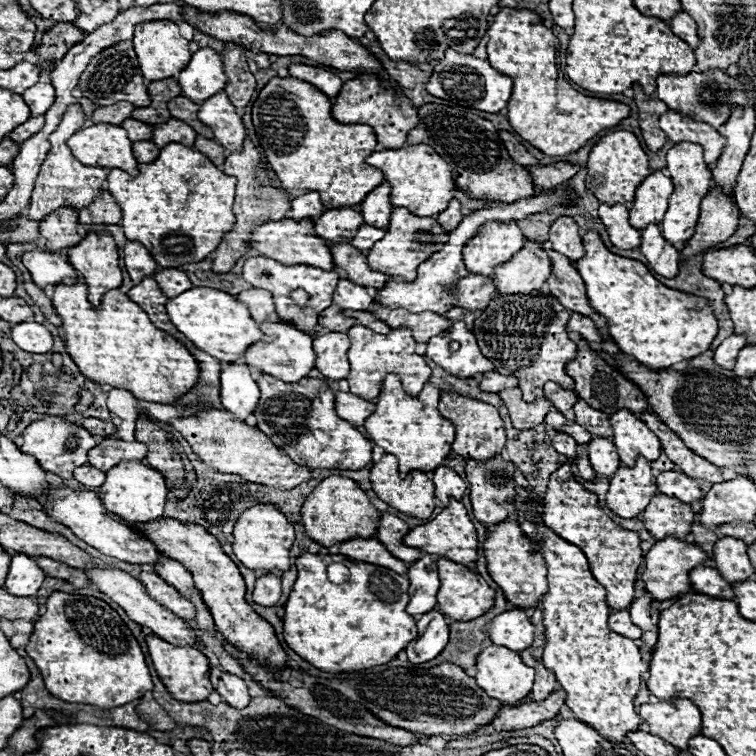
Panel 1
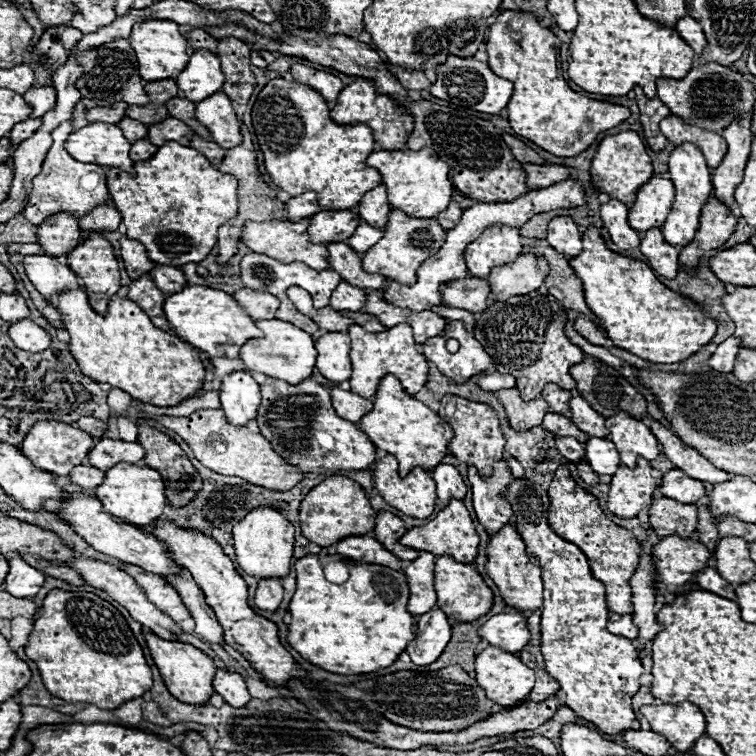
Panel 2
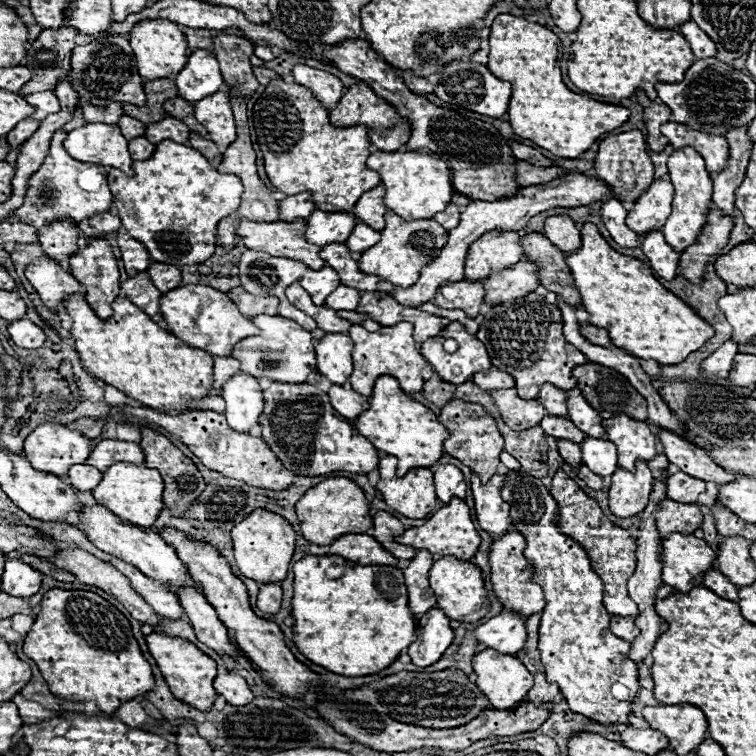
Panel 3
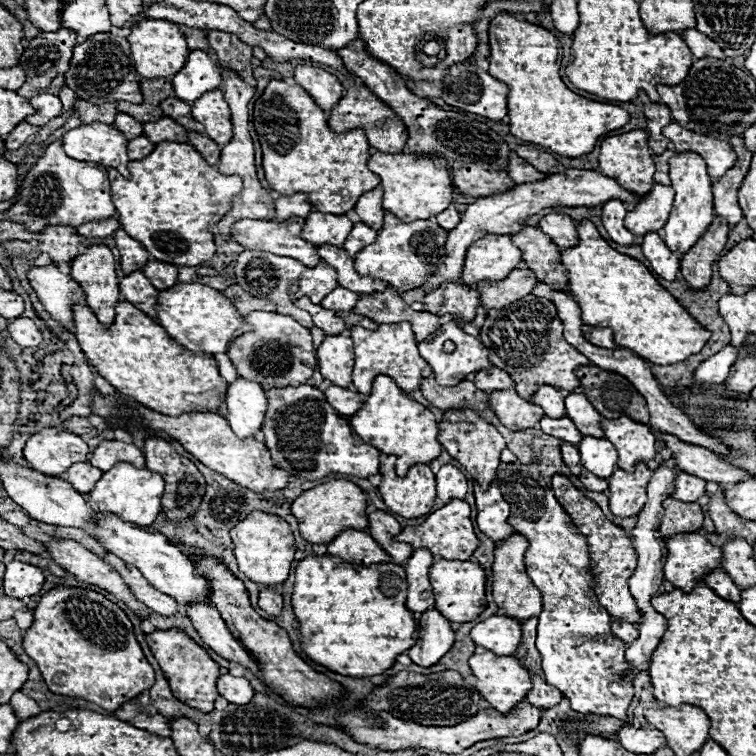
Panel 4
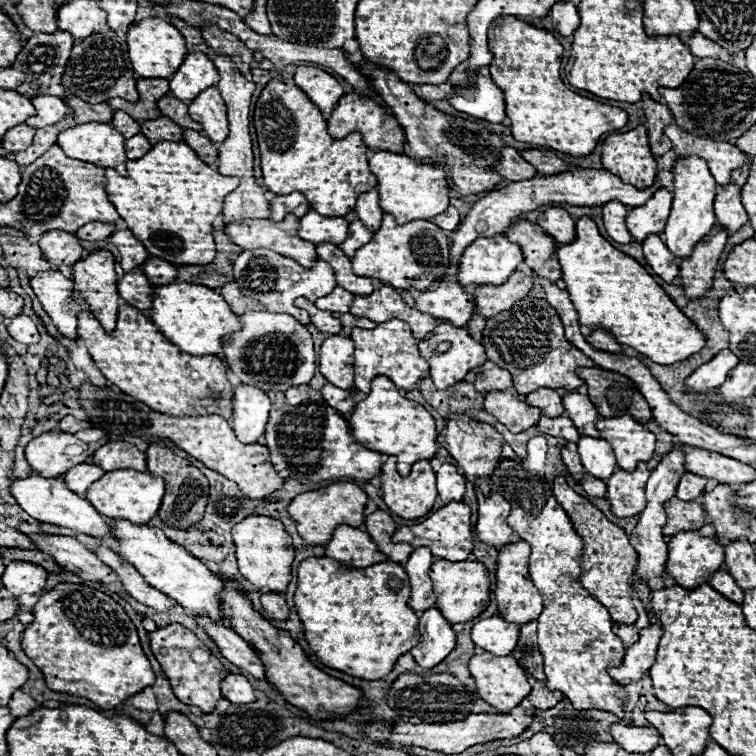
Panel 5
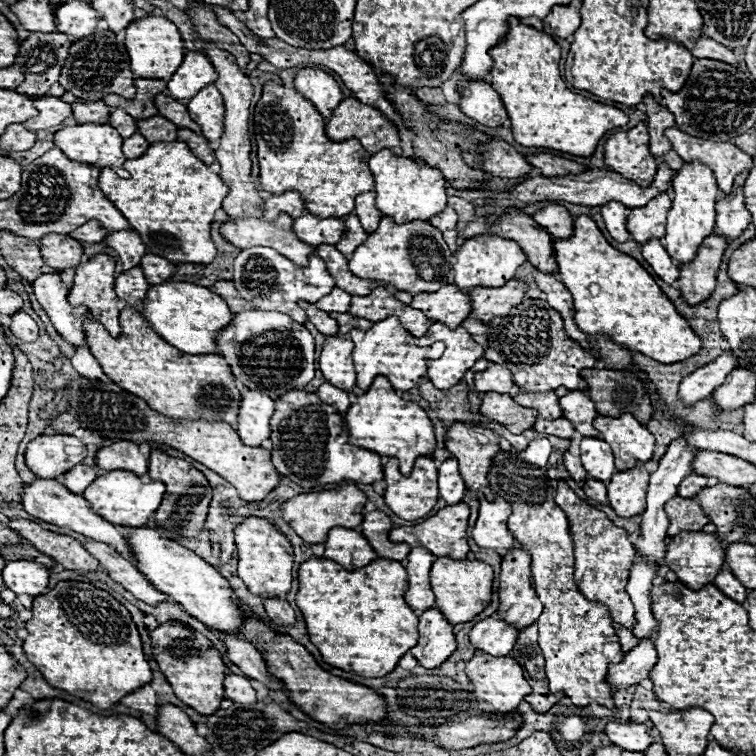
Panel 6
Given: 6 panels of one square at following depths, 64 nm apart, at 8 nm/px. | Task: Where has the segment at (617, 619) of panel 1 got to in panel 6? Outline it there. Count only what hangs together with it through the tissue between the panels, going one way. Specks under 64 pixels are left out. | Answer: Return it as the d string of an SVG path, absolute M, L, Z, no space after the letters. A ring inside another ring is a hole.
M614 626L614 630L616 630L616 636L620 638L620 644L622 644L624 652L632 650L638 644L638 638L632 634L632 630L626 630L624 626Z

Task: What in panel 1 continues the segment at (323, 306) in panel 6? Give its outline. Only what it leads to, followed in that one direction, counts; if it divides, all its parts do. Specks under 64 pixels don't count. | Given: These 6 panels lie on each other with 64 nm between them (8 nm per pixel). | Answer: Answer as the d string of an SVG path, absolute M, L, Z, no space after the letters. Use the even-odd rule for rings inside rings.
M342 278L334 290L332 302L346 310L368 310L368 306L372 304L372 298L368 296L364 286L358 286L348 278Z

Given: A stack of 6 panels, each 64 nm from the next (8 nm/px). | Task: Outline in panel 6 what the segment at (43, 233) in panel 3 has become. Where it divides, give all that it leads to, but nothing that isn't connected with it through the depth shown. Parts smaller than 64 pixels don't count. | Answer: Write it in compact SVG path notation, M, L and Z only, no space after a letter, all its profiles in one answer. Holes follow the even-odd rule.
M48 234L40 240L40 252L48 266L56 270L76 268L82 260L82 244L64 234Z

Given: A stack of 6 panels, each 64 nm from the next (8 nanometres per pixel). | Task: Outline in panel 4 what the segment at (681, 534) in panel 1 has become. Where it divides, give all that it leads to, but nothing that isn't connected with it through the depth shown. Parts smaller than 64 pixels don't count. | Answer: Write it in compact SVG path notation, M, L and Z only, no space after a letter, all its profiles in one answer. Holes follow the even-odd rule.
M666 498L662 506L664 506L664 516L660 522L660 532L664 538L672 534L696 532L698 528L702 528L704 514L696 502L678 502L674 498Z

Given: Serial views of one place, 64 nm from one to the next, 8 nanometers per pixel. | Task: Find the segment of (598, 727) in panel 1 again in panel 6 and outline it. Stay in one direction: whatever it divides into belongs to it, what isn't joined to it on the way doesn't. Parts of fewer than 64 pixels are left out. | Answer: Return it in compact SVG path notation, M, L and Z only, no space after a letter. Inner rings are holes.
M546 438L530 442L530 446L522 452L514 452L514 450L500 452L500 454L496 454L494 464L488 472L488 480L490 480L490 488L512 504L512 516L508 518L508 530L532 554L530 568L532 568L534 588L538 592L538 598L544 604L544 610L542 610L540 618L536 620L538 644L546 658L546 676L550 682L550 690L564 692L572 700L572 704L580 706L580 708L596 702L600 706L614 710L616 708L612 702L614 688L606 683L606 670L610 664L620 662L624 658L624 652L618 642L618 636L614 634L610 614L606 614L606 606L586 600L574 582L574 544L572 544L572 536L570 536L570 524L568 524L564 510L560 510L556 506L556 502L548 502L550 484L546 478L546 464L548 464L550 452L552 452L552 446Z

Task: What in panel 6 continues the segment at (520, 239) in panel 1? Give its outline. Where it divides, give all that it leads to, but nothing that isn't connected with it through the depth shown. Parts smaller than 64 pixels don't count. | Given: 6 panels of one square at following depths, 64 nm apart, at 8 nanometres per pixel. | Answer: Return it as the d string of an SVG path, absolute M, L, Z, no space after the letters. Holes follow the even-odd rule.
M476 236L466 240L456 252L456 264L454 264L454 284L462 290L484 286L484 288L498 288L504 286L508 280L514 278L516 268L526 262L526 254L520 250L520 246L512 240L500 238L500 236Z

